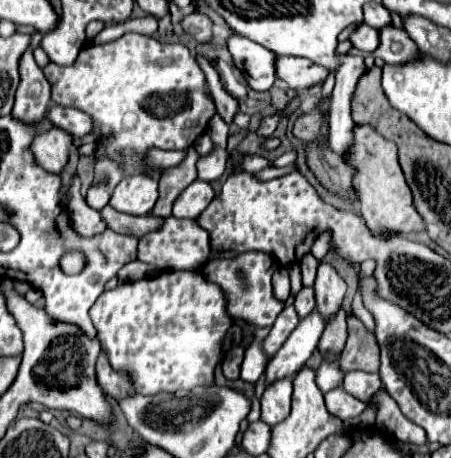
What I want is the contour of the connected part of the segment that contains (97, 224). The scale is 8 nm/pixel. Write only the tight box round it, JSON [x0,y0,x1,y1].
[66,177,106,237]

